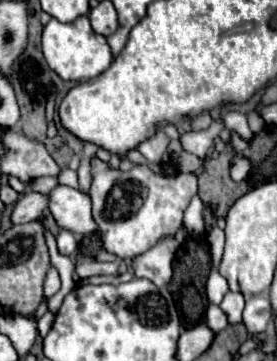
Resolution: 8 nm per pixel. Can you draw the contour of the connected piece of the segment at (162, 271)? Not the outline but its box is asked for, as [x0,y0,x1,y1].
[133,236,179,286]

